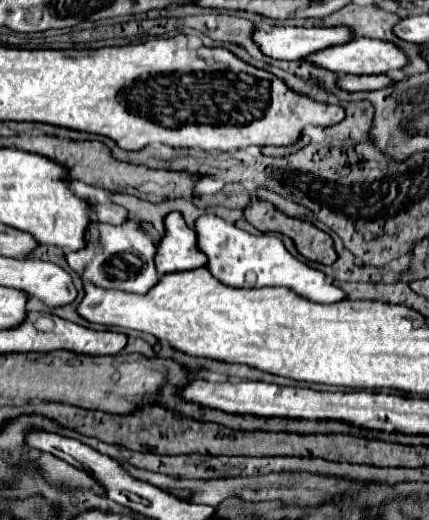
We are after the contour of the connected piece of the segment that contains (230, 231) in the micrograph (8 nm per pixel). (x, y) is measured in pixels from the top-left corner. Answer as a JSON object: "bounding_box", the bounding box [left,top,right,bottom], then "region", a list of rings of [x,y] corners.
{"bounding_box":[194,214,346,304],"region":[[[204,214],[196,220],[194,232],[198,236],[198,248],[208,256],[208,270],[226,286],[234,288],[262,288],[262,286],[286,286],[294,290],[296,294],[302,294],[308,300],[330,304],[346,298],[346,294],[332,284],[332,280],[294,258],[282,244],[278,236],[270,234],[248,234],[240,228],[236,228],[230,222],[224,222],[222,218],[214,214]]]}

